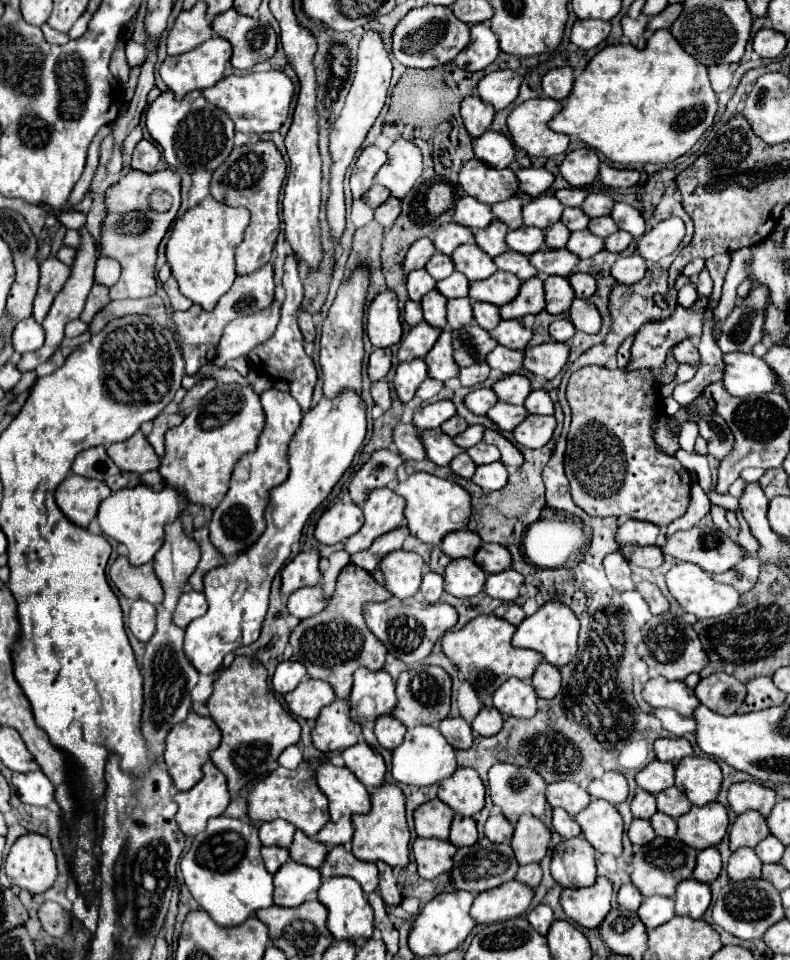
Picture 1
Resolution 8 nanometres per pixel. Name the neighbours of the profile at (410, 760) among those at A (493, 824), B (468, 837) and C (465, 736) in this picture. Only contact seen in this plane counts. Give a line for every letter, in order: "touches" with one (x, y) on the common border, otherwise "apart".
A: apart
B: apart
C: touches (445, 738)

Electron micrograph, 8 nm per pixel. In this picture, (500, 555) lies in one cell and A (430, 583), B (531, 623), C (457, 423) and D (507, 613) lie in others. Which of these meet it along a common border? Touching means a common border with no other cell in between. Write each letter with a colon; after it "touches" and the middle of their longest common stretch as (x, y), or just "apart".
A: apart
B: apart
C: apart
D: apart

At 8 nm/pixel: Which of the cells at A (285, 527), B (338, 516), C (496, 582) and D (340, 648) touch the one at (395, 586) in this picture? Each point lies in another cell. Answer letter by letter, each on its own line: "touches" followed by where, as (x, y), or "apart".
A: apart
B: apart
C: apart
D: touches (387, 590)

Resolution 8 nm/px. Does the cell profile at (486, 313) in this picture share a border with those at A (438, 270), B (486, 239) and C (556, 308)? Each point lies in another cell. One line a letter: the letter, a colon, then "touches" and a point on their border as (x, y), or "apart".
A: apart
B: apart
C: apart

